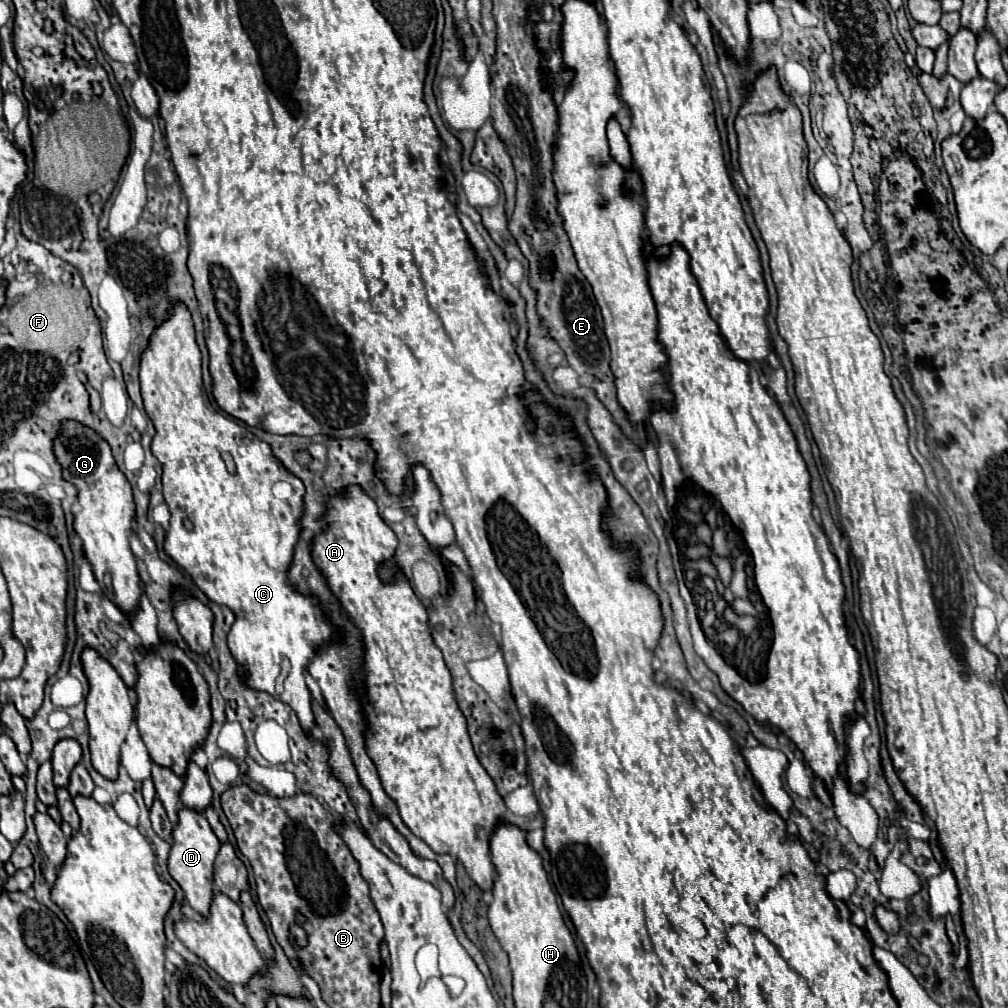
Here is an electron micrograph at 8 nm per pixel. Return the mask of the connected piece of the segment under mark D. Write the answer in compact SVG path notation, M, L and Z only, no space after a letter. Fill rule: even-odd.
M182 807L178 811L178 823L172 829L172 847L168 857L168 871L172 879L182 887L186 901L202 915L208 915L210 899L214 893L214 879L212 879L212 865L220 849L220 841L210 829L204 813L198 813L194 809Z

